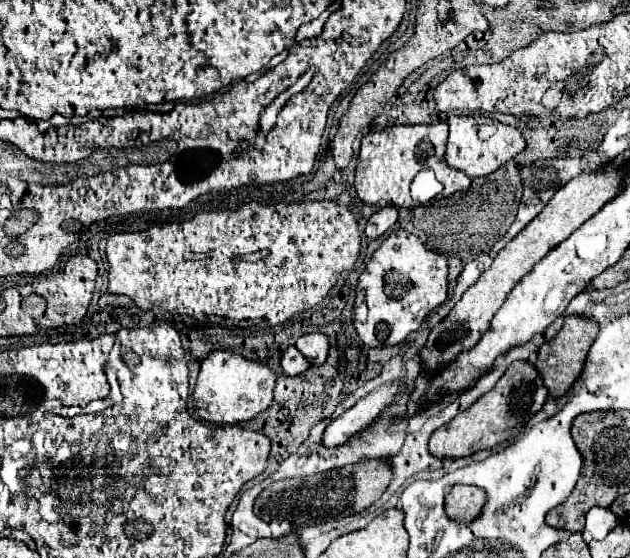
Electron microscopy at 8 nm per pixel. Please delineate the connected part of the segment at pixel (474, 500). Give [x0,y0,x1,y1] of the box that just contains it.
[445,486,485,522]

